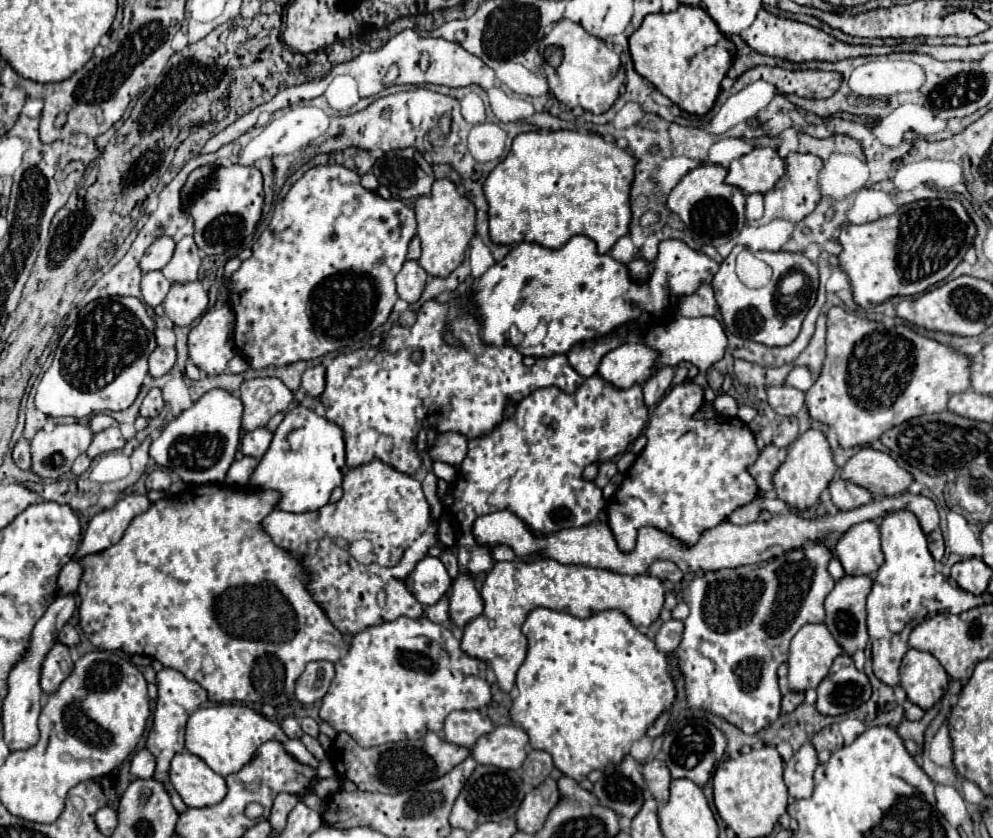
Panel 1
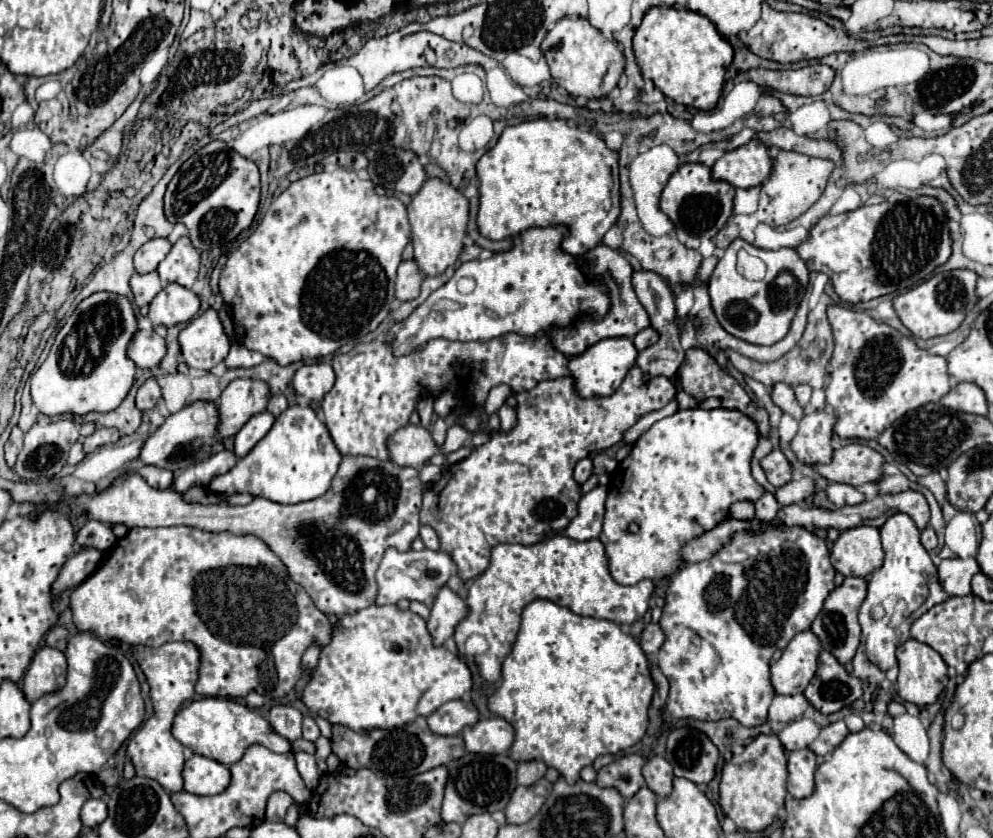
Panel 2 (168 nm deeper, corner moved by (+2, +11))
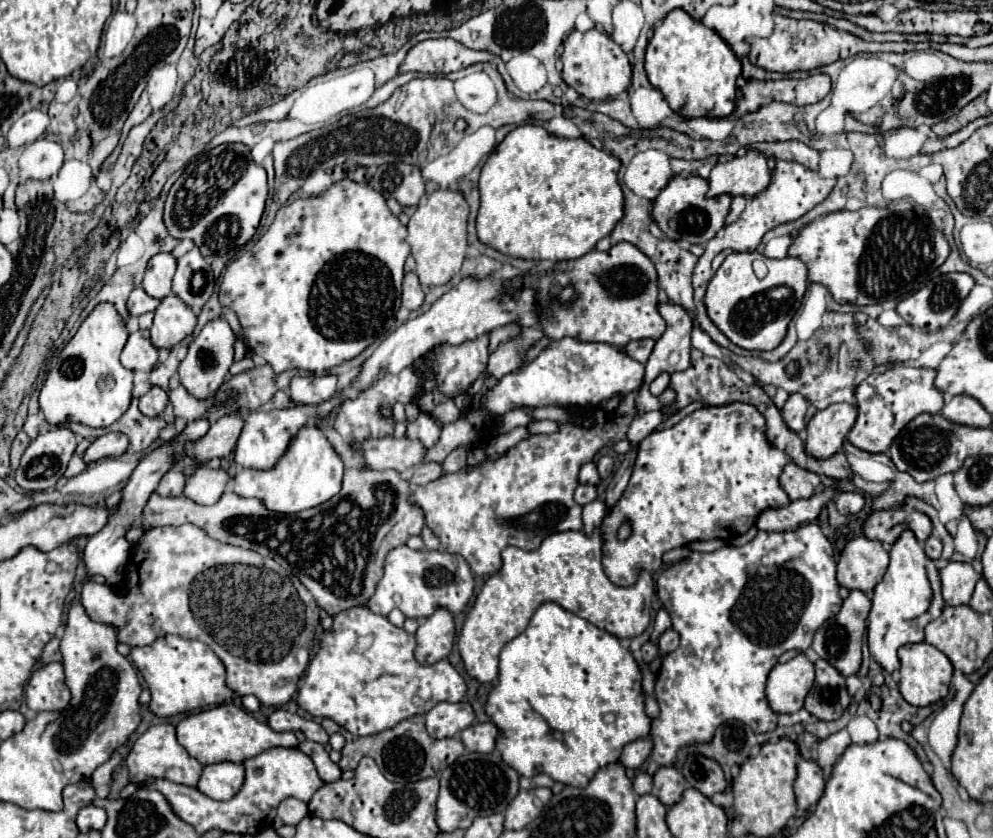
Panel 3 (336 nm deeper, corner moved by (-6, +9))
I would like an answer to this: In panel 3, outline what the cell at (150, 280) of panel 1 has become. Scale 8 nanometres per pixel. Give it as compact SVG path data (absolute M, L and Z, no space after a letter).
M136 287L128 299L128 313L130 313L130 317L140 317L146 311L154 311L158 305L160 305L158 299L146 295L146 291L142 287Z

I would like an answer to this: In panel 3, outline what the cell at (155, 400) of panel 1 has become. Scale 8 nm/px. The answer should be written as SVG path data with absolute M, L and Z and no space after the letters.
M152 387L146 395L140 397L140 411L146 417L160 417L168 405L168 393L160 387Z

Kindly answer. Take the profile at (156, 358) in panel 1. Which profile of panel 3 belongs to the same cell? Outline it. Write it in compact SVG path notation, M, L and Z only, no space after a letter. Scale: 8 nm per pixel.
M138 329L130 333L128 343L122 349L120 363L130 371L152 371L158 361L158 349L150 341L148 329Z

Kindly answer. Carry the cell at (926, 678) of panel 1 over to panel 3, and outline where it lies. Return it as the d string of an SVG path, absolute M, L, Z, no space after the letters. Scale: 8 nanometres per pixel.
M912 643L912 645L904 645L898 649L898 657L900 657L900 693L902 697L914 705L914 707L926 707L932 705L940 699L944 699L950 691L950 679L952 679L952 663L950 659L938 651L934 645L928 643Z

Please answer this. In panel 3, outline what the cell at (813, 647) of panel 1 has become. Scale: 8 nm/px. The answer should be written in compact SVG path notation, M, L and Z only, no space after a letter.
M796 655L786 663L774 665L766 681L768 707L782 713L796 713L804 705L804 697L814 685L814 663L804 655Z

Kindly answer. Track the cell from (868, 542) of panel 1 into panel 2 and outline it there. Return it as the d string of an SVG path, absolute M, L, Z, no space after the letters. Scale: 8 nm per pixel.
M870 525L842 531L832 545L830 561L844 577L868 577L884 561L880 531Z

